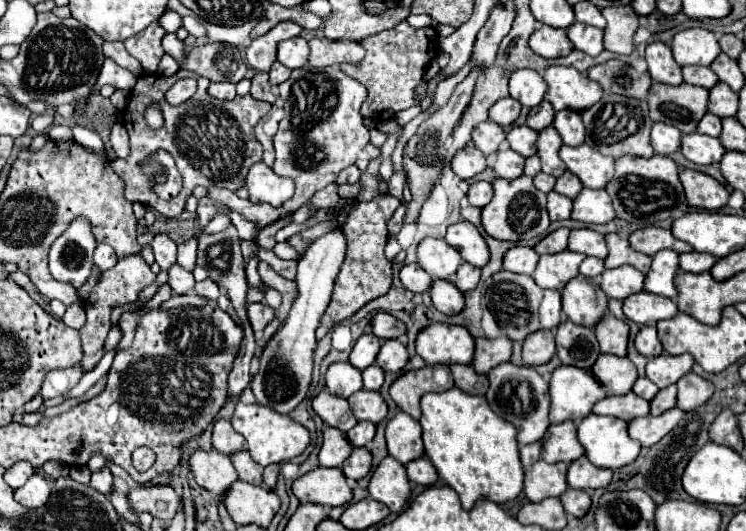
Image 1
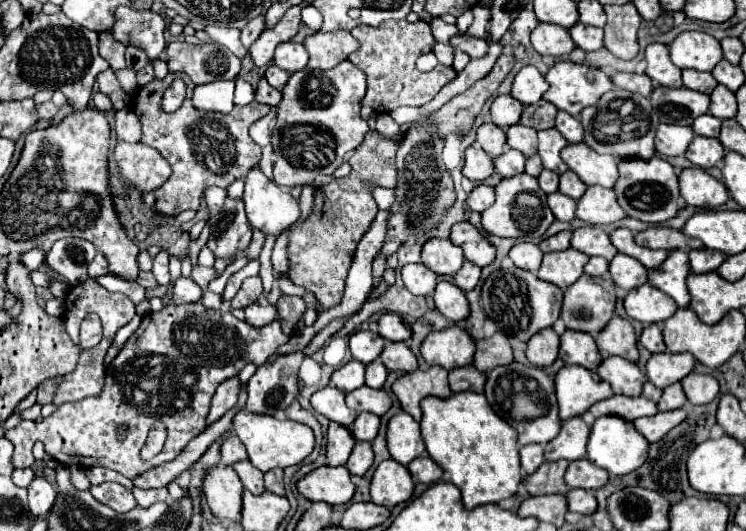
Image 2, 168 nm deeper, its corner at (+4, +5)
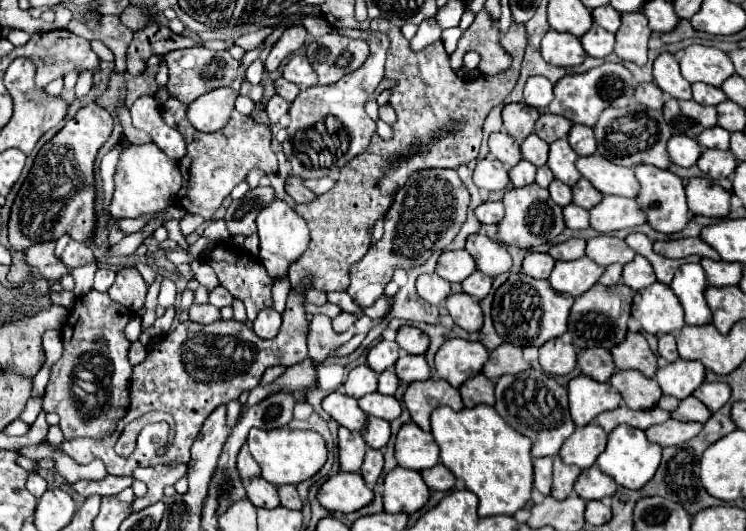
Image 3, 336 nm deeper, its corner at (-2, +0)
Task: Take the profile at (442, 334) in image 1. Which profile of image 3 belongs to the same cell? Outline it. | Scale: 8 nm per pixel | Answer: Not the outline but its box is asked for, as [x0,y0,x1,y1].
[435,339,489,389]

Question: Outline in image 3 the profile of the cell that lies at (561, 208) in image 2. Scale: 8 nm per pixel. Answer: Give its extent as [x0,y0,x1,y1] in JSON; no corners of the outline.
[563,205,589,229]

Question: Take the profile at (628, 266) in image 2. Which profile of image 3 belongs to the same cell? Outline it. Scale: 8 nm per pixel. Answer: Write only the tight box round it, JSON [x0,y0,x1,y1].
[623,255,657,291]

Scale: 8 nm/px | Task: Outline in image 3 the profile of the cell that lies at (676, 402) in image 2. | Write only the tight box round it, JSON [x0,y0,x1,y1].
[671,395,711,423]

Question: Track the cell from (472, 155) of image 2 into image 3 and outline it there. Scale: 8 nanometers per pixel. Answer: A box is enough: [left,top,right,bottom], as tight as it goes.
[473,157,509,191]

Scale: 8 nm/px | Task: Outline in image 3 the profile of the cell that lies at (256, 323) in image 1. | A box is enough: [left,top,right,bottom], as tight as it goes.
[253,307,281,339]

